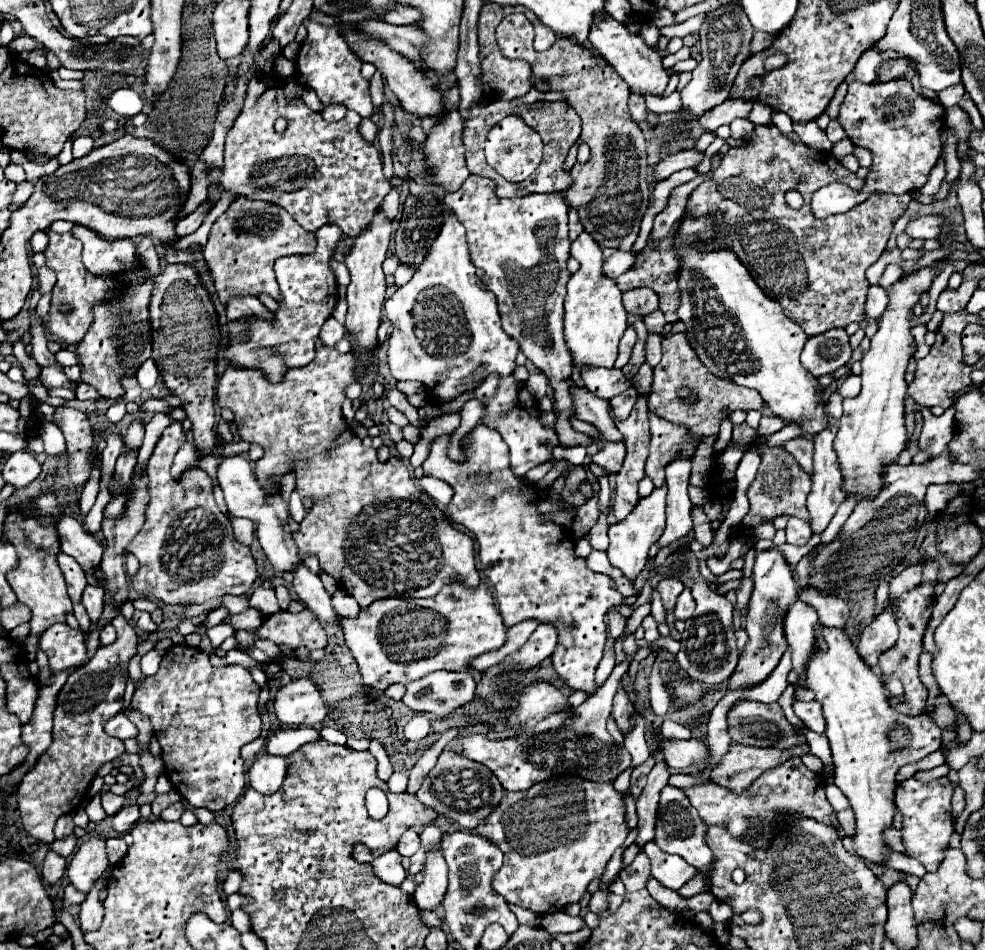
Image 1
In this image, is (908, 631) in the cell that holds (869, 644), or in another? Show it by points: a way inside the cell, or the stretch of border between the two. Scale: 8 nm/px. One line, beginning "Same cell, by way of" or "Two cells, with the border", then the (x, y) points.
Two cells, with the border (877, 669), (879, 656), (895, 646), (898, 640), (898, 626), (895, 622), (893, 604)

